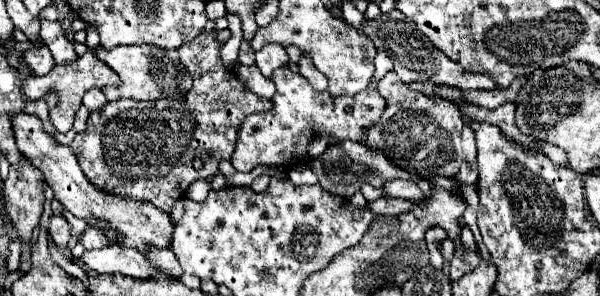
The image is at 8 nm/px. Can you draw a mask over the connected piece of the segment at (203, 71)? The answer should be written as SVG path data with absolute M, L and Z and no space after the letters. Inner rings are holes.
M216 30L202 32L196 36L192 42L182 44L178 48L180 62L184 68L192 74L194 84L190 92L180 98L178 102L138 102L138 100L116 100L108 102L100 112L90 112L88 118L88 128L84 132L78 132L74 138L74 154L80 162L82 172L102 190L120 194L120 196L132 196L138 200L150 200L156 204L160 210L170 212L174 200L184 196L186 188L208 176L218 174L218 162L220 160L230 160L234 154L236 146L236 136L238 128L244 122L246 116L264 112L272 108L272 100L260 98L252 94L240 80L238 76L224 66L220 58L222 42L216 38ZM200 156L204 160L202 170L192 168L192 158Z

